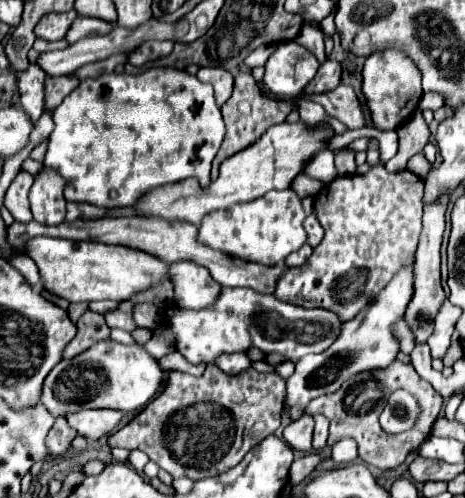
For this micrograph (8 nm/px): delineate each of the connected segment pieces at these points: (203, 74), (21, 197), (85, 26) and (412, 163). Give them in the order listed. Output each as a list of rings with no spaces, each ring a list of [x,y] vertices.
[[[200,68],[196,78],[200,82],[214,86],[214,96],[216,96],[218,106],[222,106],[232,96],[234,76],[228,70],[224,70],[224,68]]]
[[[20,170],[16,174],[16,178],[12,180],[10,188],[6,190],[4,206],[12,212],[14,220],[18,220],[18,222],[30,222],[32,220],[30,202],[28,202],[28,192],[30,192],[32,182],[34,182],[34,176],[28,174],[26,170]]]
[[[78,16],[74,20],[74,24],[70,26],[68,34],[66,34],[66,40],[70,44],[74,44],[76,40],[84,38],[84,36],[92,36],[92,34],[108,34],[110,30],[114,28],[114,24],[106,22],[106,20],[100,20],[100,18],[82,18]]]
[[[420,152],[420,154],[414,154],[410,160],[408,160],[408,170],[416,172],[420,178],[426,178],[432,170],[432,164],[426,160],[426,156]]]

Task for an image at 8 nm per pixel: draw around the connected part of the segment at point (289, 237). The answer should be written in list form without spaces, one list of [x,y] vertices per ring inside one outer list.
[[[276,190],[264,194],[260,200],[248,204],[236,204],[232,208],[216,210],[204,216],[200,224],[198,240],[214,250],[222,250],[230,256],[238,256],[248,262],[264,266],[280,266],[290,252],[296,252],[306,242],[304,222],[306,214],[302,210],[300,196],[292,190]]]

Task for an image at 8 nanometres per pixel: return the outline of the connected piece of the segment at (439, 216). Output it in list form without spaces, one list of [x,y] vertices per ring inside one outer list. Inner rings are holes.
[[[438,196],[436,202],[430,202],[424,206],[424,230],[420,236],[420,244],[416,250],[416,264],[414,264],[414,296],[406,310],[406,320],[414,330],[416,342],[424,344],[428,336],[432,334],[434,316],[444,302],[446,294],[440,284],[440,246],[442,246],[442,234],[444,234],[444,214],[448,206],[448,196]]]

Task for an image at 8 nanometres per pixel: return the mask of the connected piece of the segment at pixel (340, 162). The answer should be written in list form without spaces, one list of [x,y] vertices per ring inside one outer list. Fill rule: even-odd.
[[[344,150],[336,156],[336,170],[338,174],[354,172],[354,152],[352,150]]]

